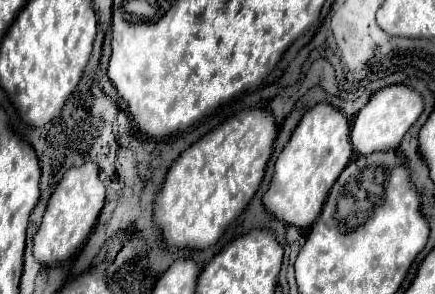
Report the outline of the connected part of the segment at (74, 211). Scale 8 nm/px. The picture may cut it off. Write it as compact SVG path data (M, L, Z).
M85 162L77 168L69 168L63 174L57 188L53 190L43 222L35 234L35 244L33 244L35 260L43 266L53 266L69 260L91 234L97 216L103 208L103 200L105 200L105 186L99 178L99 168L95 162Z

